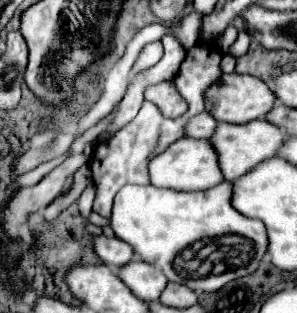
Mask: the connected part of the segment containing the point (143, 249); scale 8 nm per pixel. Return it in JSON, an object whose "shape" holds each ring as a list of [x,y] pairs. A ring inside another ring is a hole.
{"shape":[[[224,180],[218,186],[212,186],[208,190],[198,190],[198,192],[176,192],[176,190],[170,190],[170,188],[128,184],[114,198],[114,210],[112,210],[112,216],[110,216],[110,222],[112,222],[110,226],[120,240],[128,242],[134,248],[134,252],[140,260],[162,268],[162,272],[166,274],[166,278],[170,282],[184,284],[198,294],[216,292],[222,286],[226,286],[228,282],[256,272],[258,266],[260,266],[260,260],[264,258],[264,254],[268,250],[266,226],[260,220],[252,220],[252,218],[242,216],[232,206],[232,188],[234,188],[234,184],[230,180]],[[224,234],[238,234],[238,236],[250,238],[254,242],[256,256],[250,262],[250,266],[228,270],[220,276],[198,278],[198,280],[178,276],[172,262],[182,250],[186,250],[188,246],[192,246],[198,240],[216,238],[216,236],[224,236]]]}

